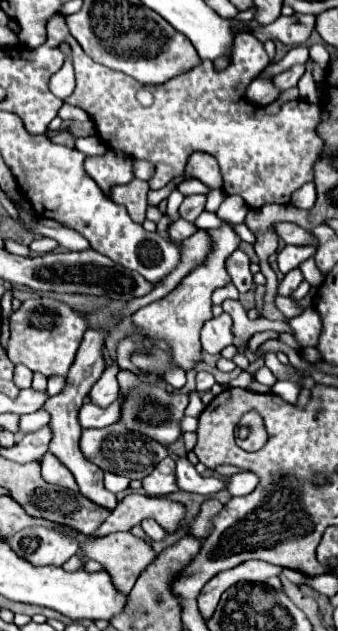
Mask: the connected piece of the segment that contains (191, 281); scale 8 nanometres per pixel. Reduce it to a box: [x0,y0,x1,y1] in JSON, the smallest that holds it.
[133,226,239,370]

